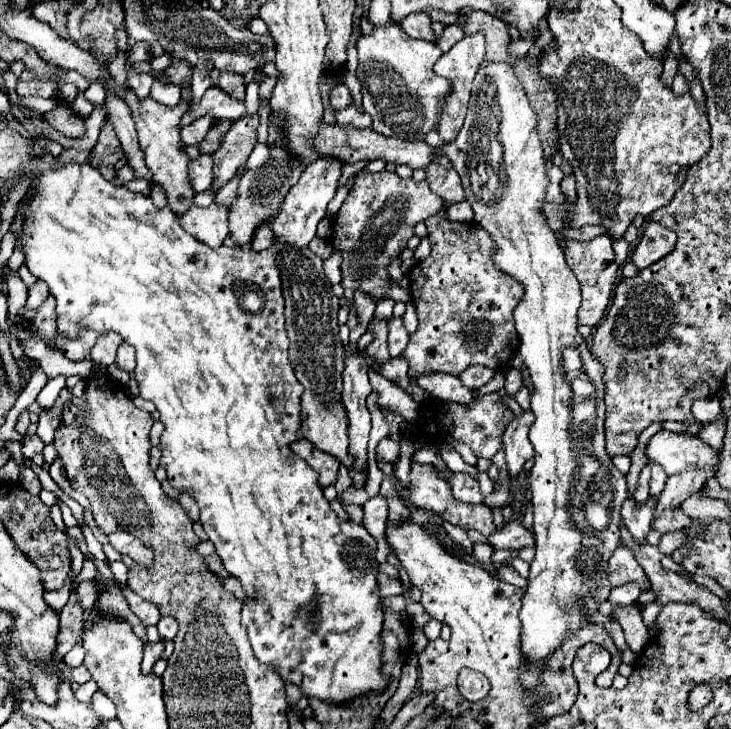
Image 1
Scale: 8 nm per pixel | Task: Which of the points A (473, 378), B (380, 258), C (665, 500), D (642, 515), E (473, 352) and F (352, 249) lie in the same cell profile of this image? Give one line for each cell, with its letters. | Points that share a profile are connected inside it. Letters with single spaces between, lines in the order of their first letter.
A
B F
C
D
E

